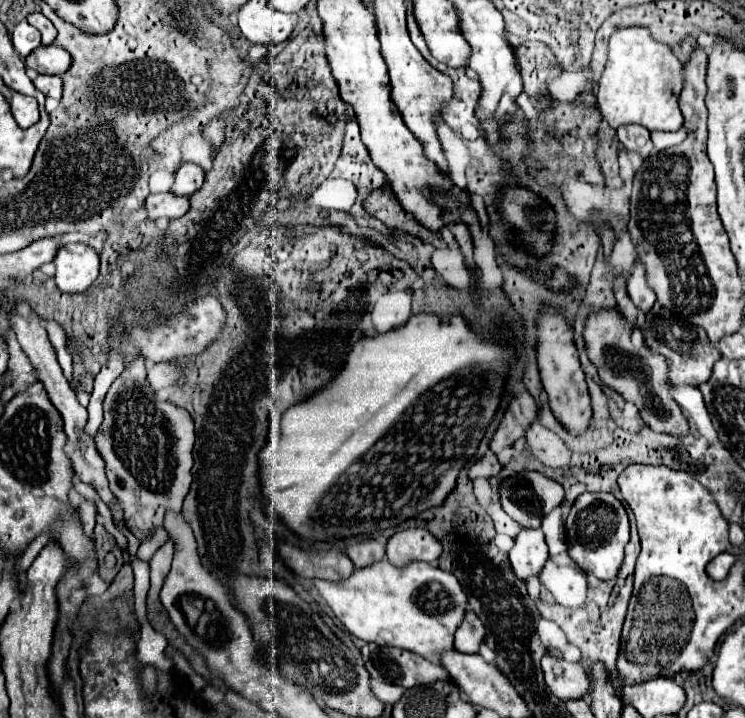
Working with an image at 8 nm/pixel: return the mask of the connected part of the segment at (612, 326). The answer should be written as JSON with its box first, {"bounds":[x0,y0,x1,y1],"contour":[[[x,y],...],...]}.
{"bounds":[585,309,689,435],"contour":[[[617,309],[613,311],[599,311],[591,313],[585,323],[585,341],[589,359],[599,369],[601,381],[621,393],[625,401],[633,401],[639,407],[643,421],[657,433],[671,433],[671,435],[685,435],[689,431],[687,419],[683,417],[679,405],[669,393],[667,381],[667,363],[661,355],[651,353],[649,347],[635,349],[631,345],[631,325],[621,317]]]}

